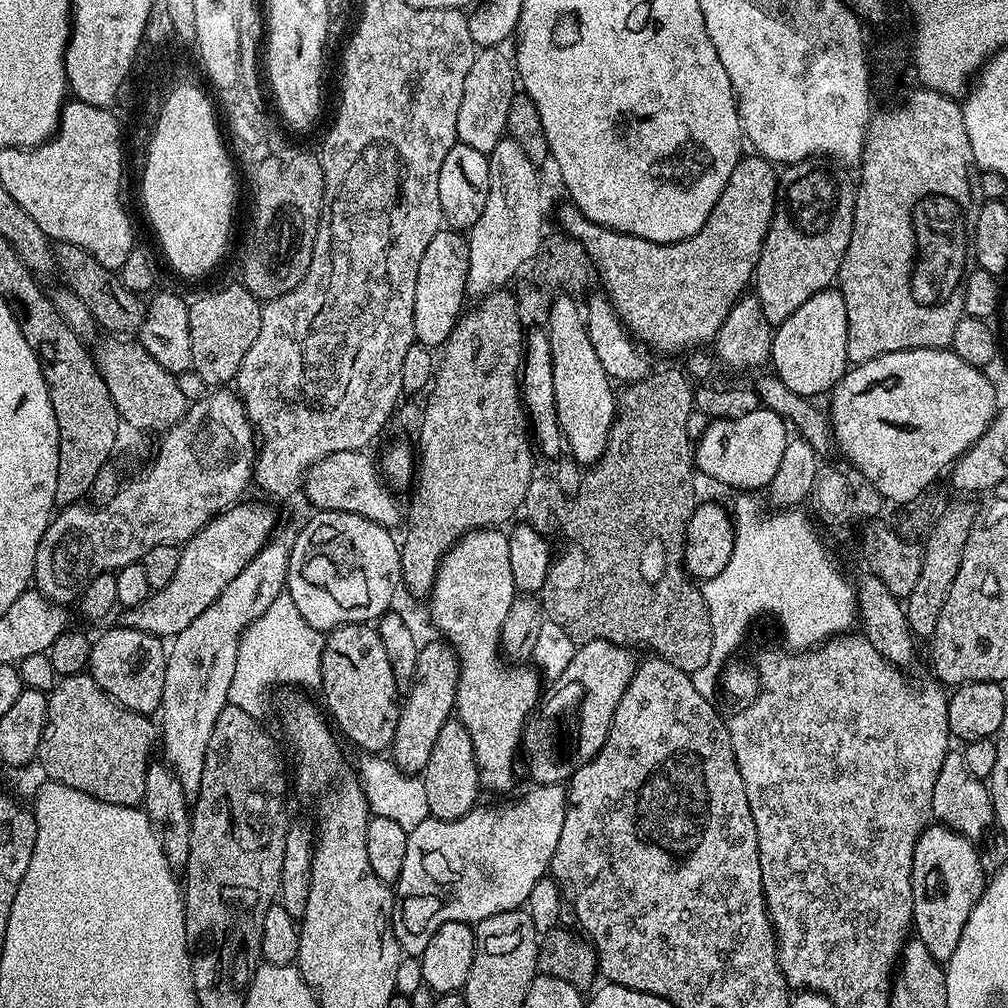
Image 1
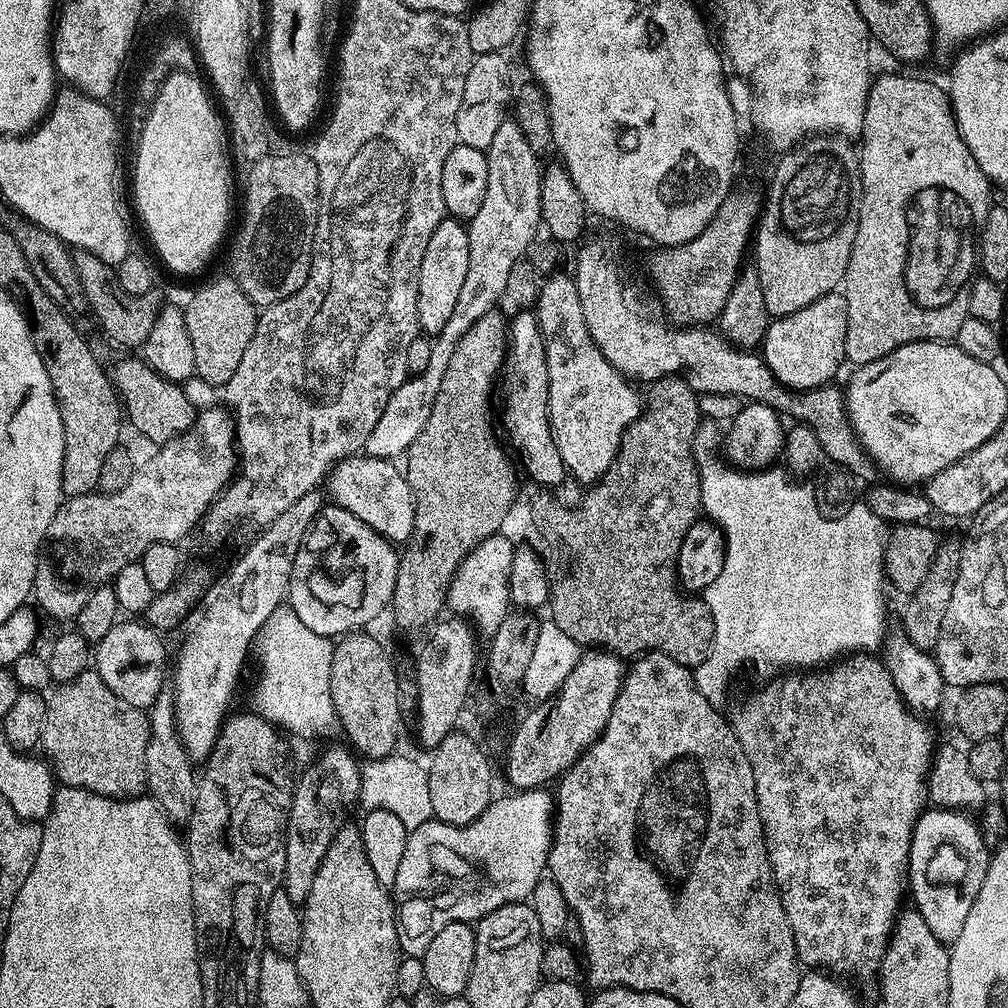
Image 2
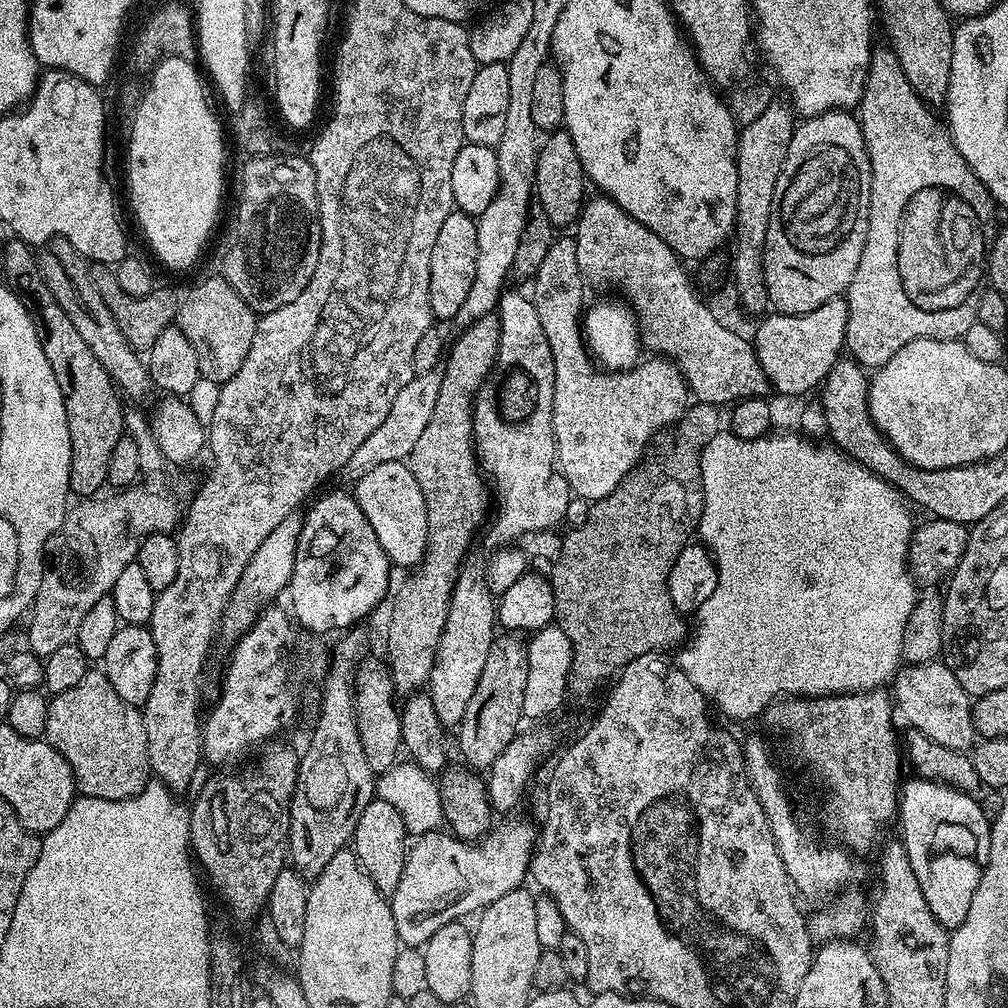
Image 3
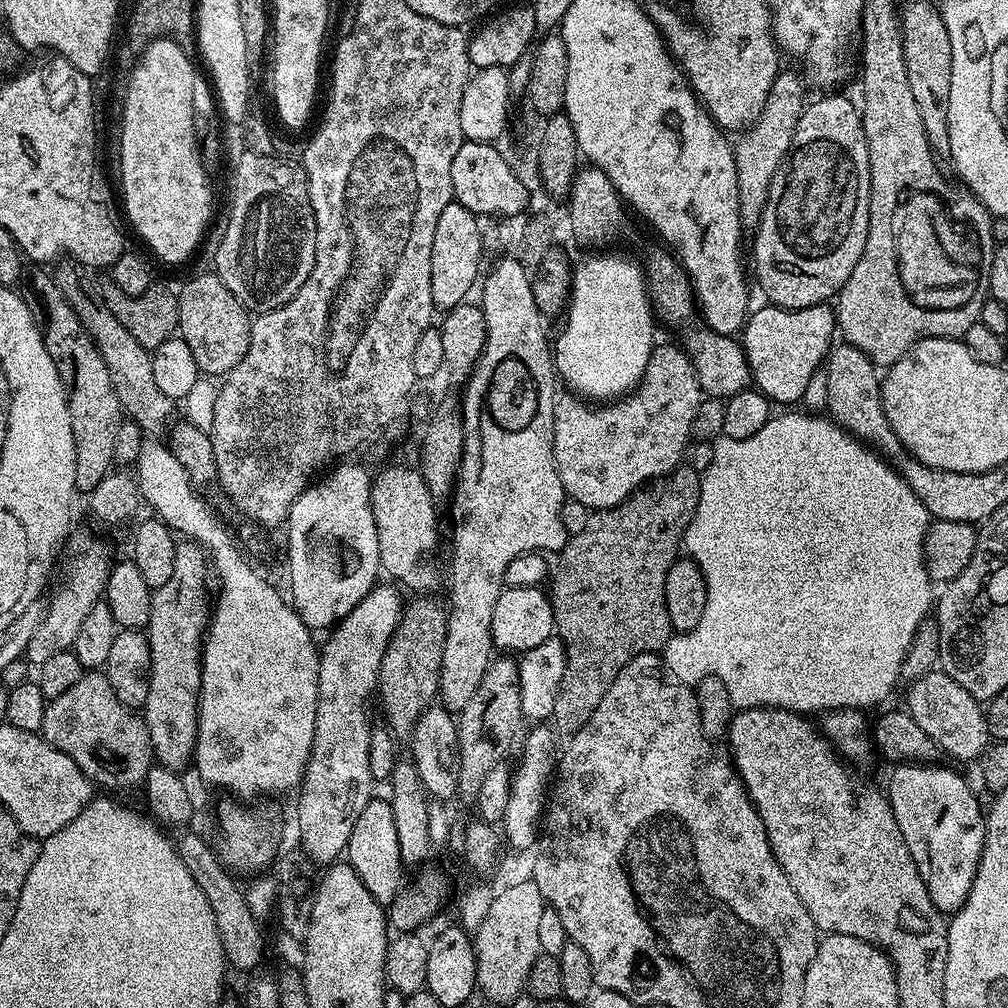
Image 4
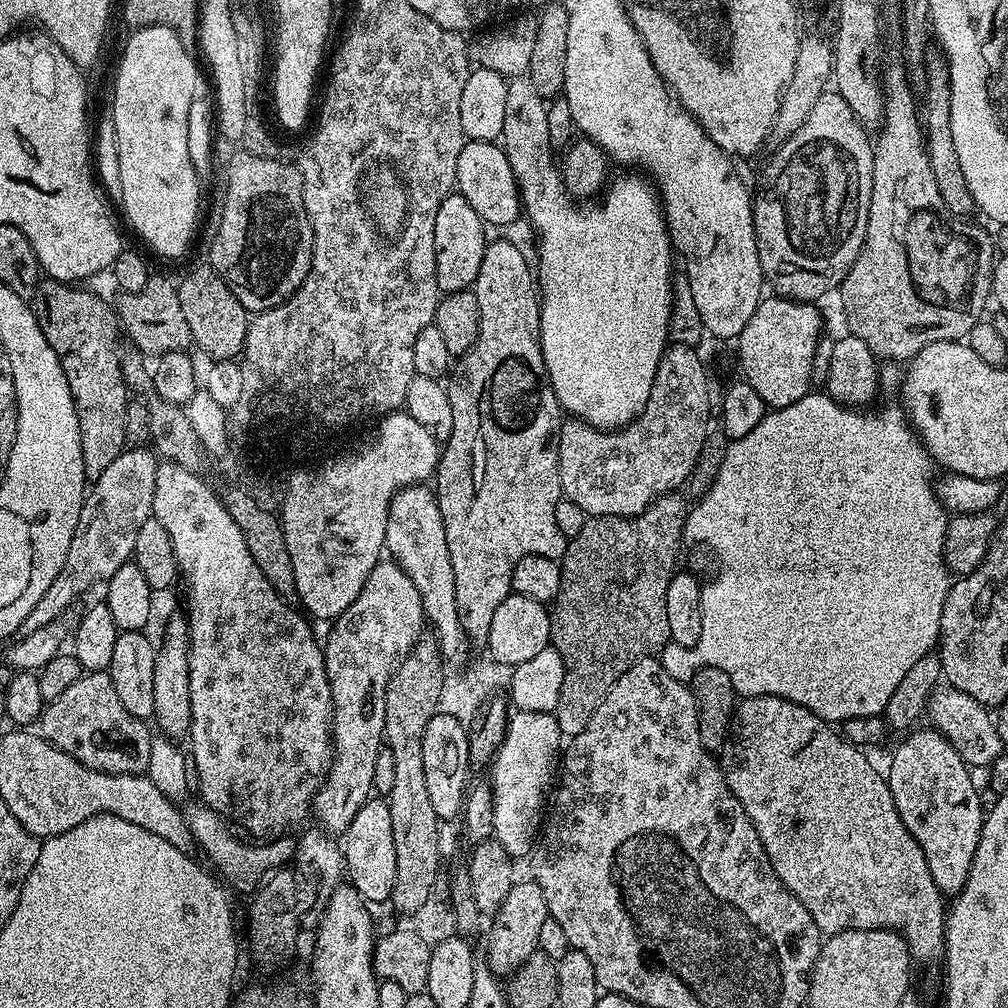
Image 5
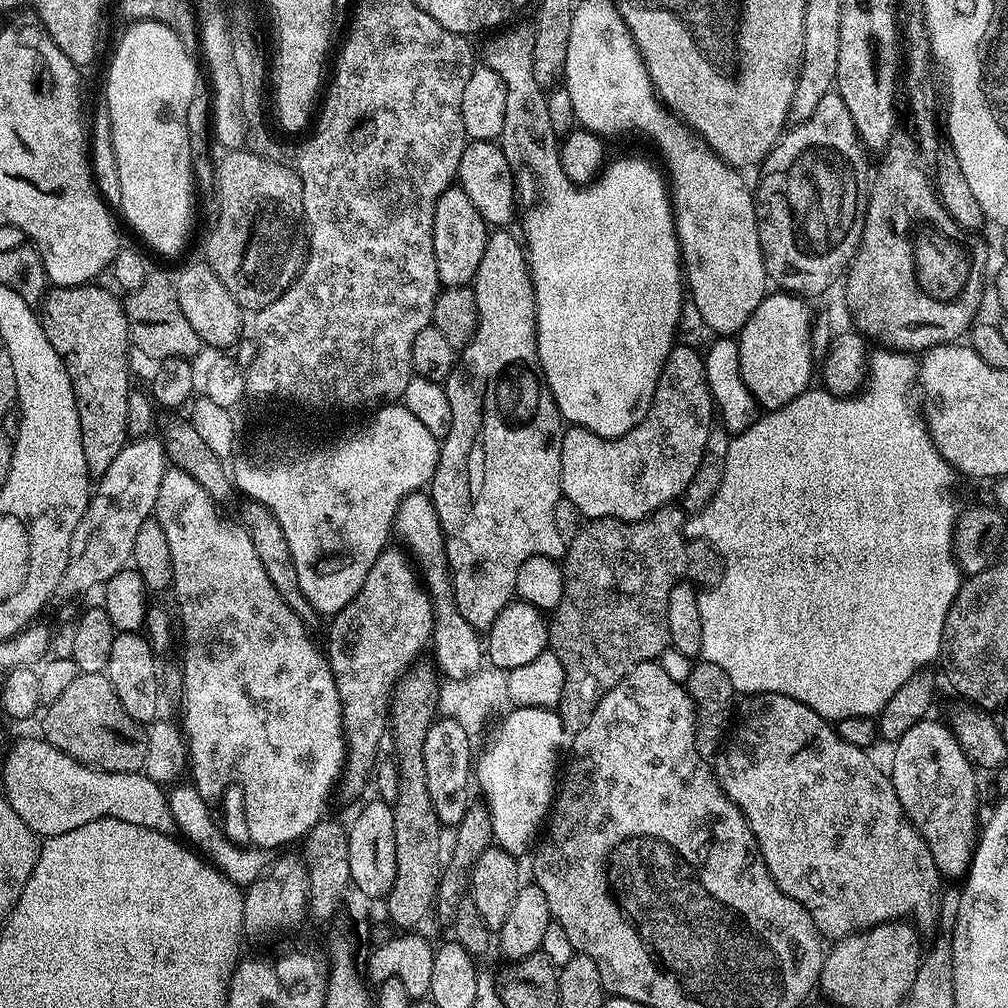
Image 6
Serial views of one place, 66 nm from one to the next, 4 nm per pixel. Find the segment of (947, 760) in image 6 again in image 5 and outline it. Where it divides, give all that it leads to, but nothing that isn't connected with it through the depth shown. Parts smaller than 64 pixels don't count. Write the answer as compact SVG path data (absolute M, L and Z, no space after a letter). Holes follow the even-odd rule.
M925 726L921 732L912 730L904 737L886 767L886 779L894 806L910 834L922 846L930 876L938 890L948 898L960 893L970 874L976 848L980 845L980 832L984 828L985 805L980 805L973 773L951 745L935 727Z

